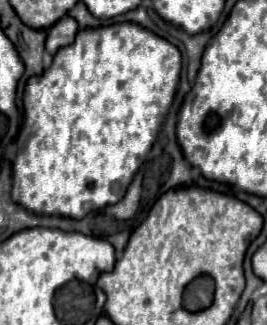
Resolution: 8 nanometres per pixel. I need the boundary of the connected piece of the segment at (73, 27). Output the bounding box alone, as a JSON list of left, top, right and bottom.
[45,16,79,54]

